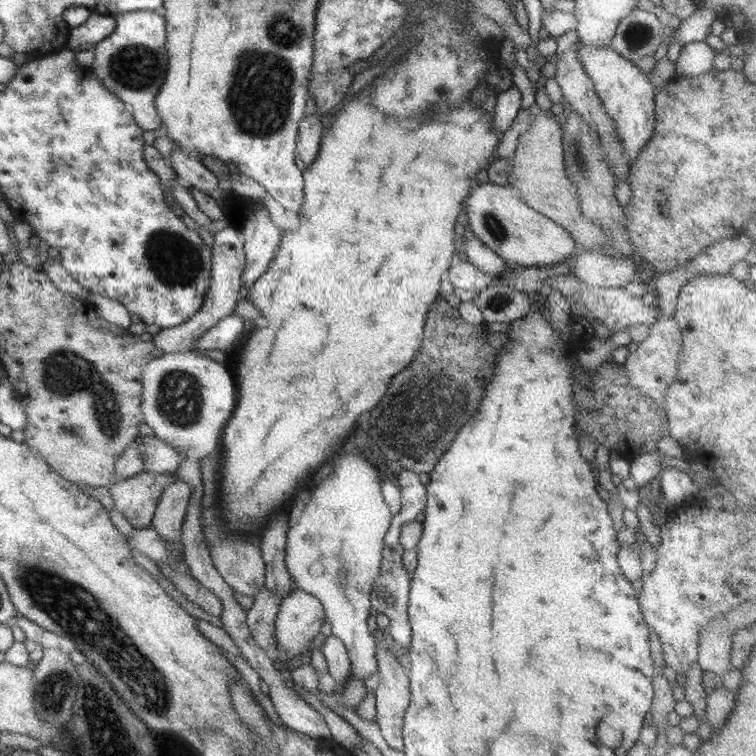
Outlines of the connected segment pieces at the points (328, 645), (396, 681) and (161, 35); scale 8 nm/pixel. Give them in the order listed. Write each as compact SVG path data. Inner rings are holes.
M330 635L325 643L321 646L329 671L336 681L334 693L343 698L346 684L351 676L351 660L345 644L340 638Z
M377 644L376 658L378 661L379 685L375 692L377 725L380 727L385 743L397 751L404 750L403 726L406 709L410 706L410 679L406 664L398 660L383 644Z
M137 10L117 14L114 32L95 45L95 58L90 71L110 92L130 108L138 127L144 131L162 130L162 119L155 98L165 83L169 56L165 18L160 11Z

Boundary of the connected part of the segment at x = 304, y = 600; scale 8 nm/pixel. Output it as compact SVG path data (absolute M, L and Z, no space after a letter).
M298 588L281 599L275 618L275 642L285 650L285 657L296 663L305 662L310 642L321 633L325 621L322 604Z

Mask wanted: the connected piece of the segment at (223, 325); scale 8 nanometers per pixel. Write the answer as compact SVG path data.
M232 313L225 316L208 332L204 332L202 337L196 341L195 350L204 353L206 350L221 350L224 351L230 347L244 330L244 318Z

